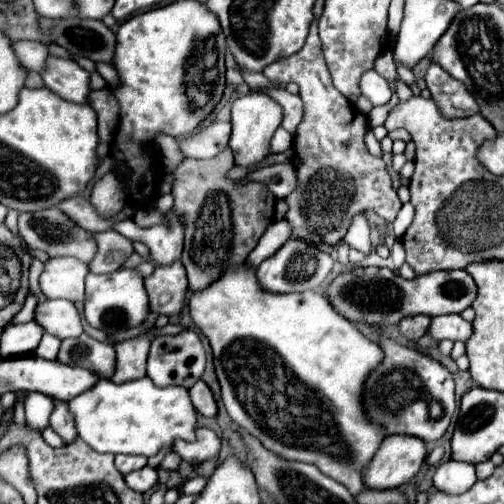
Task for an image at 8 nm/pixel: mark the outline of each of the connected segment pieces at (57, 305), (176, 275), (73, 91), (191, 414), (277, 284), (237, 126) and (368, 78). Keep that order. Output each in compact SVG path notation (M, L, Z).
M47 300L35 308L35 320L49 334L65 338L77 338L83 334L83 322L79 310L69 300Z
M175 260L165 268L155 266L153 274L145 278L145 290L149 294L151 312L165 316L179 314L187 294L185 268L181 268L179 260Z
M53 56L47 60L47 68L41 76L43 76L45 86L57 96L69 102L79 102L79 104L89 102L89 94L91 94L89 78L91 76L77 62Z
M147 376L123 384L101 378L93 388L73 398L69 410L75 416L77 434L95 452L155 456L163 448L171 450L175 440L193 442L197 430L197 410L189 400L187 388L159 388Z
M289 238L273 256L263 260L257 268L257 278L261 286L269 292L305 292L315 290L323 284L327 274L333 268L333 258L321 250L317 250L313 244L301 240L301 238Z
M251 90L249 94L233 102L233 108L231 108L233 130L231 130L229 148L235 154L235 164L251 166L251 164L261 162L265 156L269 156L269 140L273 132L281 126L281 116L283 116L283 108L273 98L269 98L265 92Z
M375 70L365 72L365 74L361 76L359 86L361 86L361 94L363 94L365 98L369 98L369 102L371 102L373 106L383 106L383 104L387 104L389 98L391 98L391 90L389 90L389 86L387 86L387 80L385 80L383 76L379 76Z

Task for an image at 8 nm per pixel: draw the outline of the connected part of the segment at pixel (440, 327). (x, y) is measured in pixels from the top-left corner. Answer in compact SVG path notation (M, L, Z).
M459 314L433 316L429 324L429 334L433 340L461 340L465 342L471 336L471 322L465 322Z

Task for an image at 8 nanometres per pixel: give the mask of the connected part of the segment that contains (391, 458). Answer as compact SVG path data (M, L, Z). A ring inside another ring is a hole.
M385 436L363 472L365 486L371 490L397 488L421 470L425 458L425 440L413 440L413 436Z

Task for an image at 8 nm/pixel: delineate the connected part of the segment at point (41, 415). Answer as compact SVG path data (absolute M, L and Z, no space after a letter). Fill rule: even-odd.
M29 392L25 396L25 414L27 414L27 422L33 428L45 430L49 426L49 414L51 414L51 398L45 394L37 394L37 392Z

